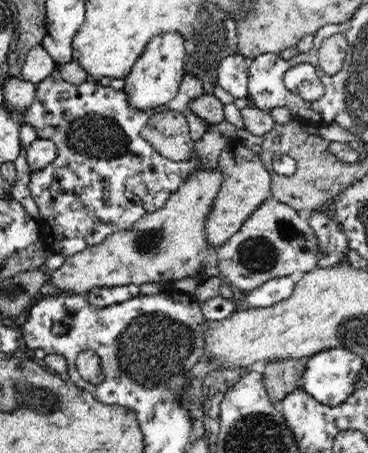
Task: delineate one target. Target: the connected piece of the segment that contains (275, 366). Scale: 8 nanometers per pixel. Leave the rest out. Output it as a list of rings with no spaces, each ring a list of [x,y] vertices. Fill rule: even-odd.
[[[309,357],[273,359],[262,375],[263,384],[273,404],[281,403],[285,397],[302,386],[302,376]]]

